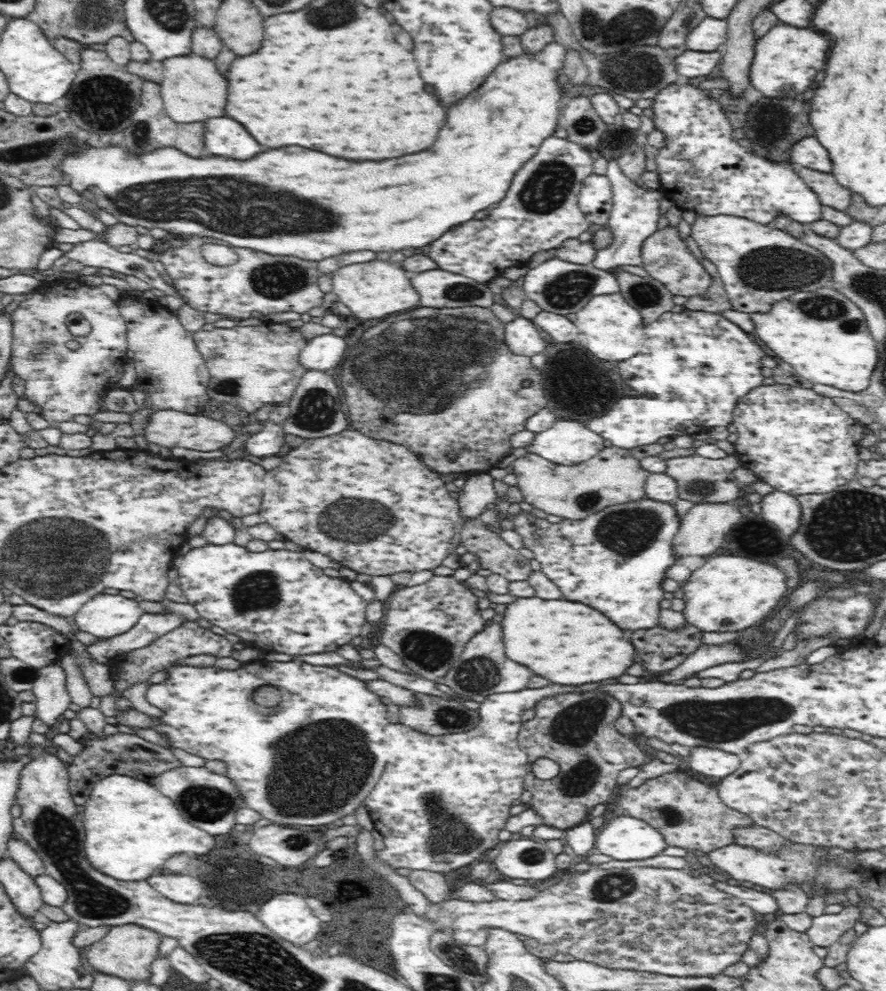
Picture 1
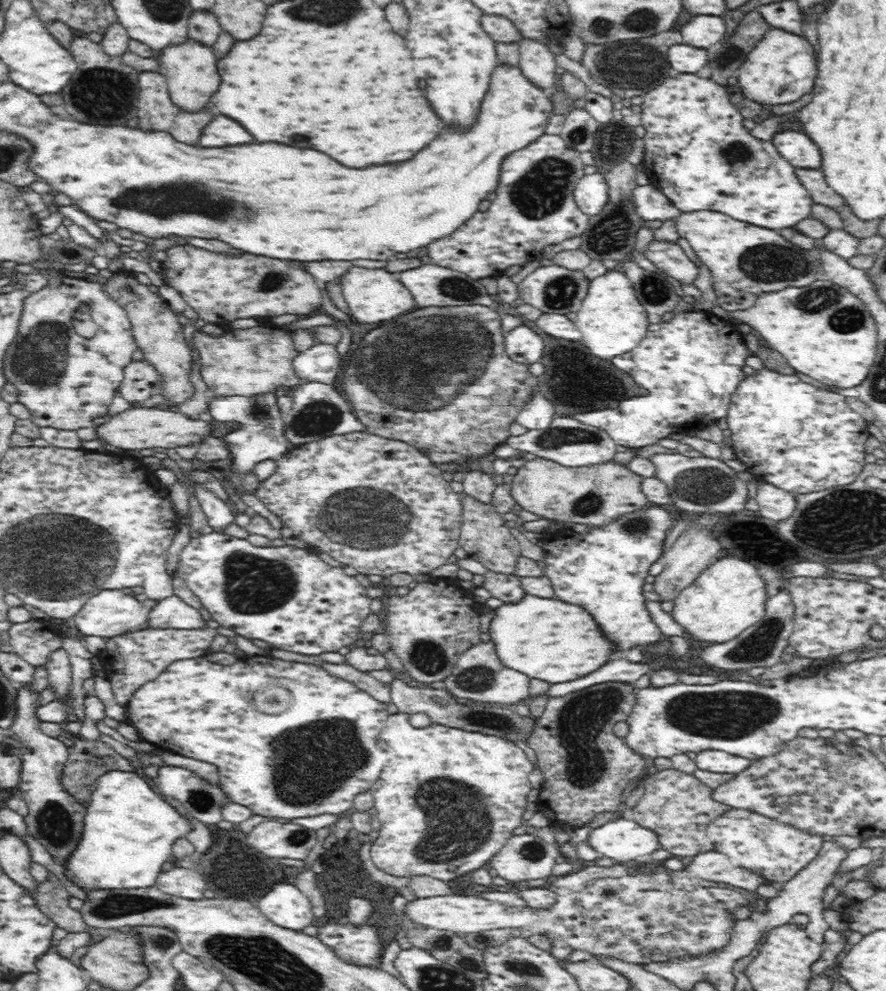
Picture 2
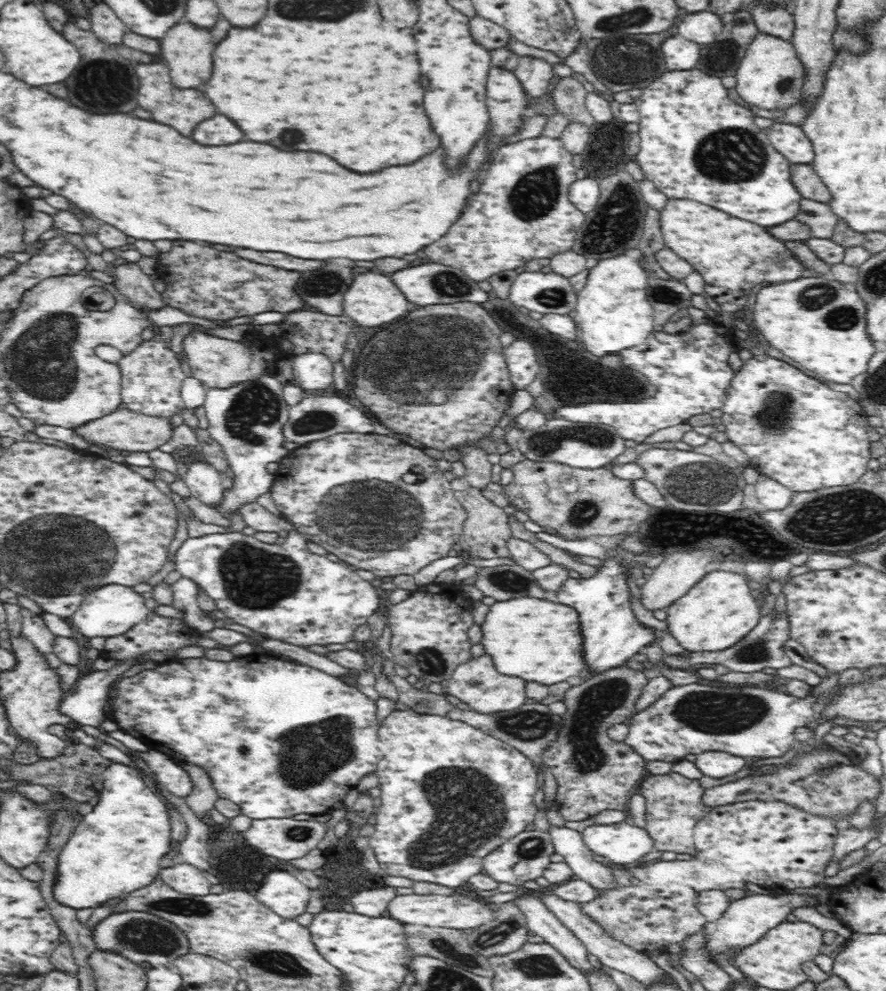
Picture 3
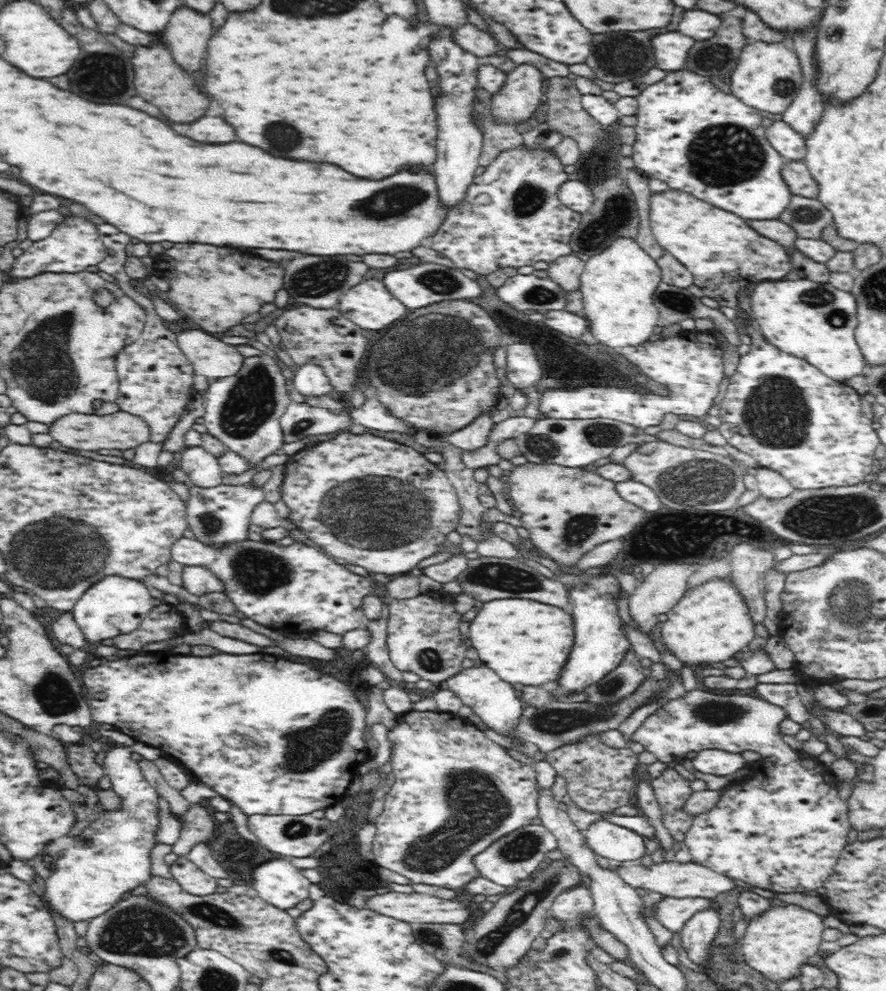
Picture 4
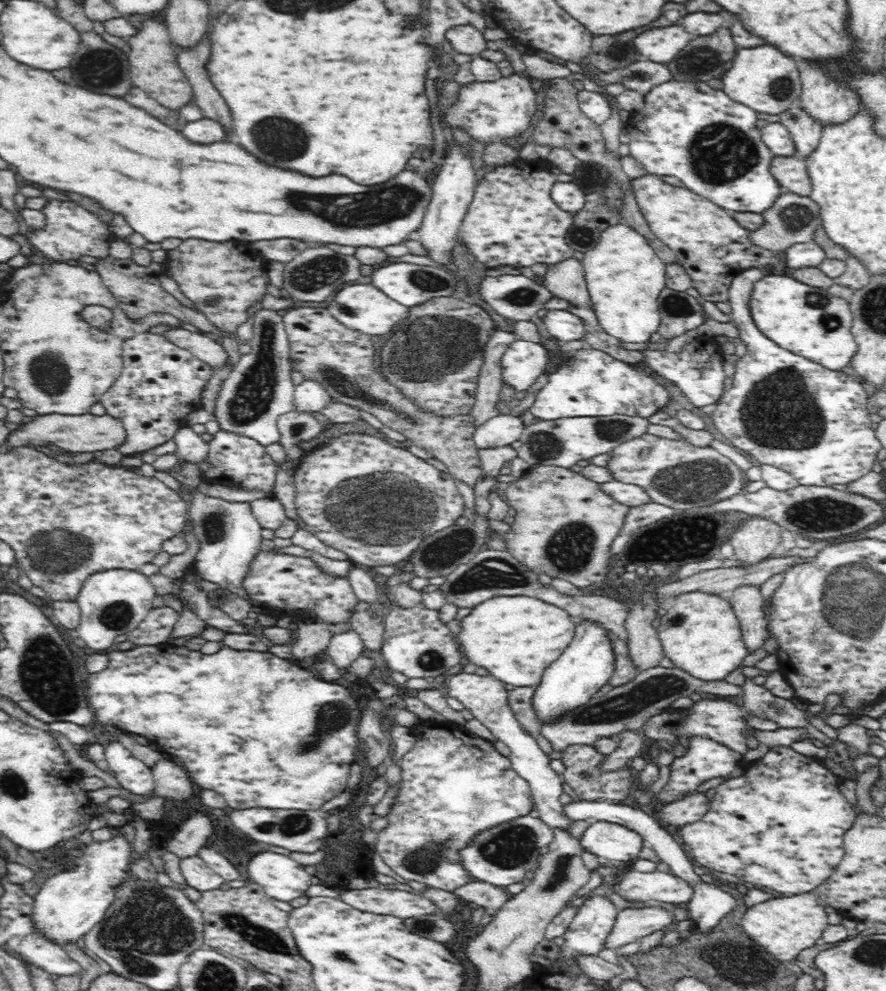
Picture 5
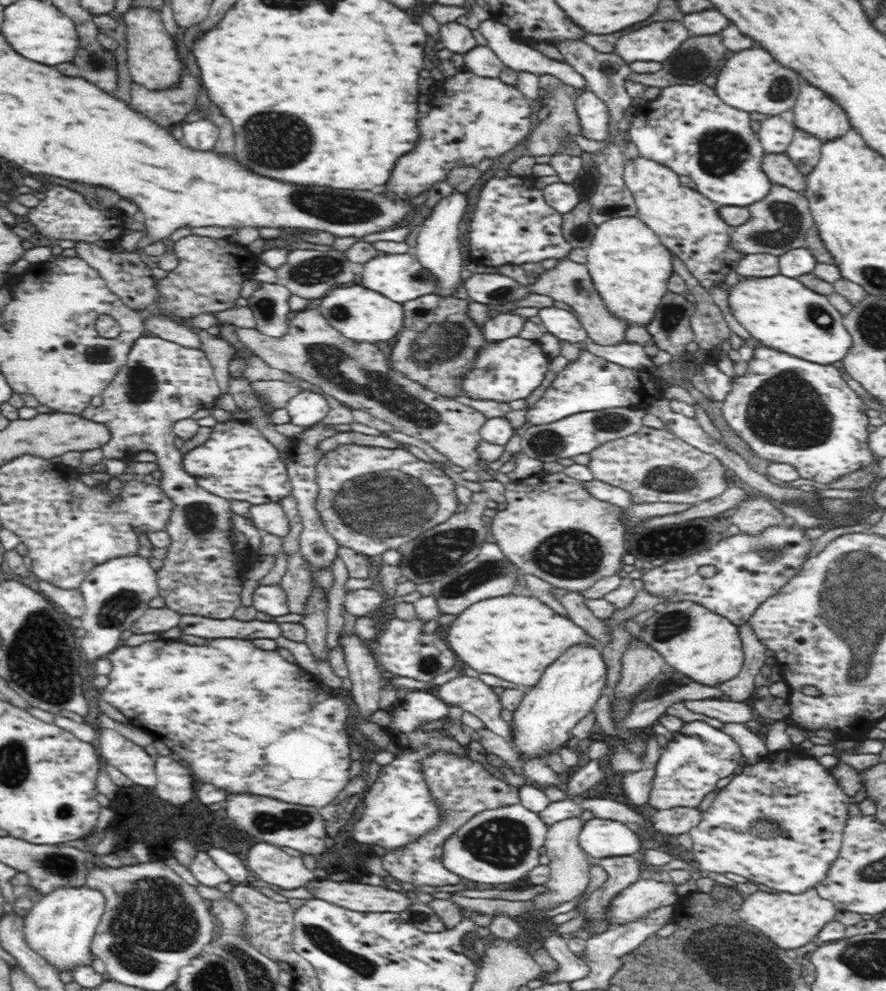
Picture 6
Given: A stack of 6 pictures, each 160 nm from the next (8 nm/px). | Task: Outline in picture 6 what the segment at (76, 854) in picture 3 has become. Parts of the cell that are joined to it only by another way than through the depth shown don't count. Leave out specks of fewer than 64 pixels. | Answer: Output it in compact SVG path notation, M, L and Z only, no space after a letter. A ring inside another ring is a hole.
M101 726L99 728L98 748L102 760L117 768L125 776L125 781L131 784L138 784L140 787L153 788L157 783L155 769L155 758L150 756L144 747L132 742L129 738L122 736L117 730ZM63 886L42 896L25 916L24 936L30 949L47 960L52 968L60 972L71 972L76 966L92 966L96 956L91 952L91 942L96 934L105 908L105 896L98 889L86 886Z

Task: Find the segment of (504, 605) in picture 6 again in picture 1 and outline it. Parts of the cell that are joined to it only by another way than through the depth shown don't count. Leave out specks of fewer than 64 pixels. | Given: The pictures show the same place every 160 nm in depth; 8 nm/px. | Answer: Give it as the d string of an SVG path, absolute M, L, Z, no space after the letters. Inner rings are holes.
M518 597L506 604L500 624L506 656L518 664L526 664L534 674L554 684L576 686L618 678L637 656L634 646L624 638L624 632L602 612L564 598Z

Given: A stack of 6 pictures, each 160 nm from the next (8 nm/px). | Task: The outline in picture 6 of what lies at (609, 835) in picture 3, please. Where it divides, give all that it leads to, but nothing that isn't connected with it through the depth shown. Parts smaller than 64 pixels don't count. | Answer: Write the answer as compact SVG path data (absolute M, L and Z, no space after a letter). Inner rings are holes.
M597 817L585 822L578 842L587 855L596 859L628 856L641 848L635 829L616 820Z

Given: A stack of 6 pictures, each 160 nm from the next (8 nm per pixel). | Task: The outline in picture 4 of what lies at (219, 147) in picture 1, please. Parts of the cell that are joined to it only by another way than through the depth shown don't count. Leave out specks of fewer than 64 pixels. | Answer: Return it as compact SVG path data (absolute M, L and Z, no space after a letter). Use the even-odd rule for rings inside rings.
M202 116L193 123L188 123L186 136L190 136L196 142L206 142L206 144L224 144L222 140L226 142L238 140L234 128L228 122L224 122L222 118L212 118L212 116Z

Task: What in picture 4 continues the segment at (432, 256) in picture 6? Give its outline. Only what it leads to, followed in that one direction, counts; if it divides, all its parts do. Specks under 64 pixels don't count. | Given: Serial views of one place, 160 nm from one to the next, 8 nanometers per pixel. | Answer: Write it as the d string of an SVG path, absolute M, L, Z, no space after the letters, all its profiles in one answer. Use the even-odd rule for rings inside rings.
M444 38L444 40L432 40L428 46L428 52L432 60L436 62L436 70L440 74L440 86L442 94L446 98L436 98L436 112L438 112L438 158L432 164L434 180L437 181L437 191L440 202L448 210L460 204L466 198L467 189L474 182L476 168L479 166L479 158L483 142L483 134L478 130L474 118L472 118L472 106L474 106L474 94L476 94L477 70L481 65L474 53L466 52L456 42Z

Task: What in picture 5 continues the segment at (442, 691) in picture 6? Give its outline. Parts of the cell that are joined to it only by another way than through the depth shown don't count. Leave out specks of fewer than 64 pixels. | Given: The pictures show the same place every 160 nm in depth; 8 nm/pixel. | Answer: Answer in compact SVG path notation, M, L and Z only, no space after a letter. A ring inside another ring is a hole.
M460 672L452 674L447 678L446 692L449 697L462 703L464 709L468 709L468 711L474 715L474 719L480 721L498 740L502 740L502 742L510 748L512 754L510 754L509 760L512 768L518 773L518 776L529 783L533 803L536 805L536 808L538 808L540 814L539 818L554 830L568 831L573 821L565 816L564 808L562 808L563 804L560 803L560 796L564 794L562 790L562 777L550 767L552 760L540 749L536 739L529 733L526 733L526 729L517 722L517 718L514 717L509 706L509 692L505 690L504 685L505 684L500 680L496 680L494 676L479 676L477 673L470 674Z

